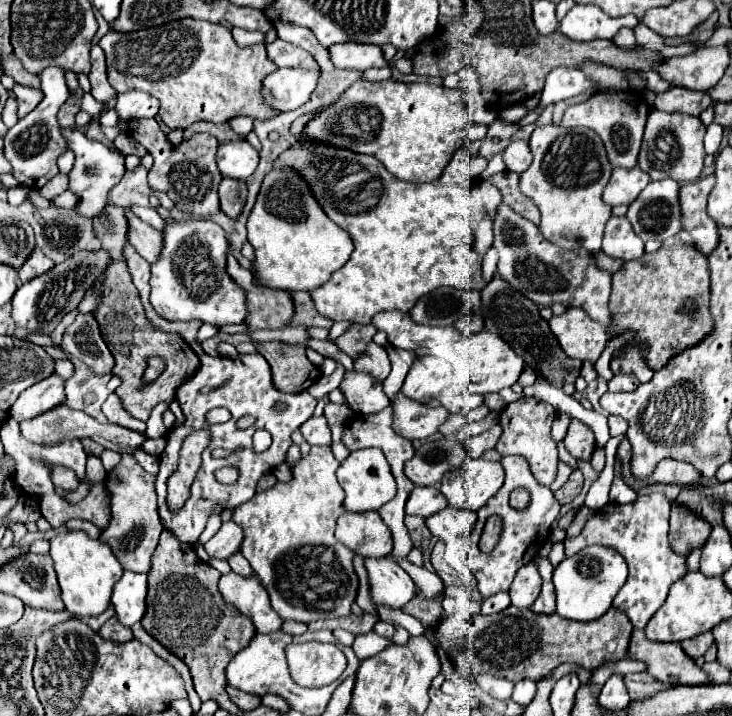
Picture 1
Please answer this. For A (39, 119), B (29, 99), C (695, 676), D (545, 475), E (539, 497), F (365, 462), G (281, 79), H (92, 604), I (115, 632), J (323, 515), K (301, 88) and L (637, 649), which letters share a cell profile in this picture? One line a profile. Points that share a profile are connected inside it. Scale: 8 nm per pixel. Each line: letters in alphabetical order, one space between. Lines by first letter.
A
B
C L
D
E
F
G K
H
I
J

